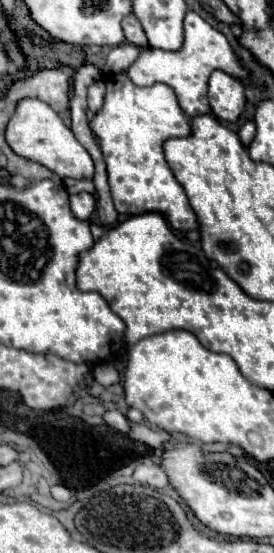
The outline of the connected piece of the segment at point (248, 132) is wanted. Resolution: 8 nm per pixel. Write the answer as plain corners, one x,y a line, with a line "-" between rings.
246,120
244,124
242,124
242,128
240,128
240,140
242,140
242,144
244,146
248,146
250,142
252,142
252,138
254,138
254,134
256,134
256,126
254,126
254,122
252,120

